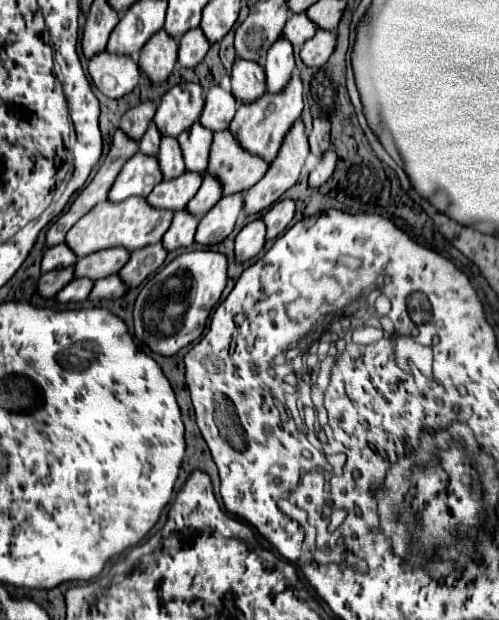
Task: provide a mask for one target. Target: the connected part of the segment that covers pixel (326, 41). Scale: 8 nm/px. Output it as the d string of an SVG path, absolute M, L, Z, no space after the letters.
M318 30L316 36L304 44L300 58L306 66L318 68L318 66L324 66L324 62L328 62L334 48L336 48L336 32Z

